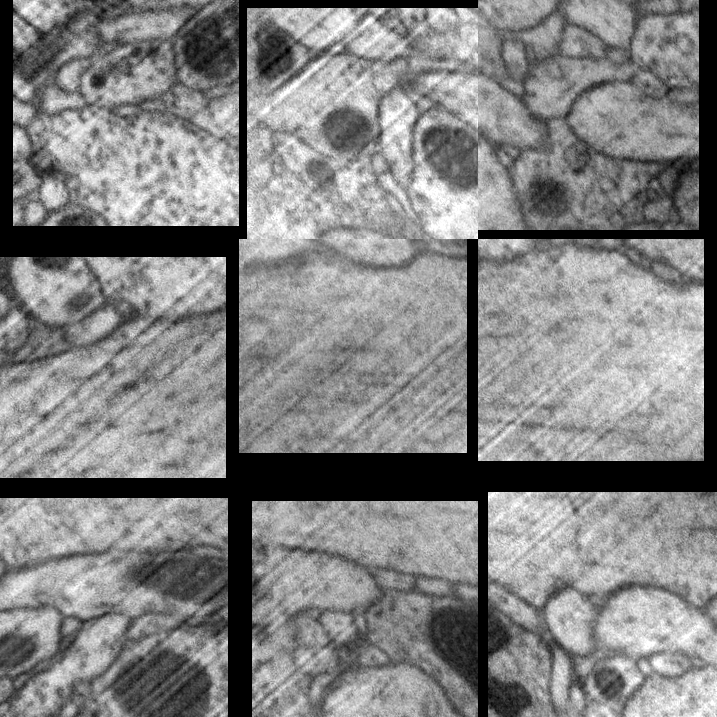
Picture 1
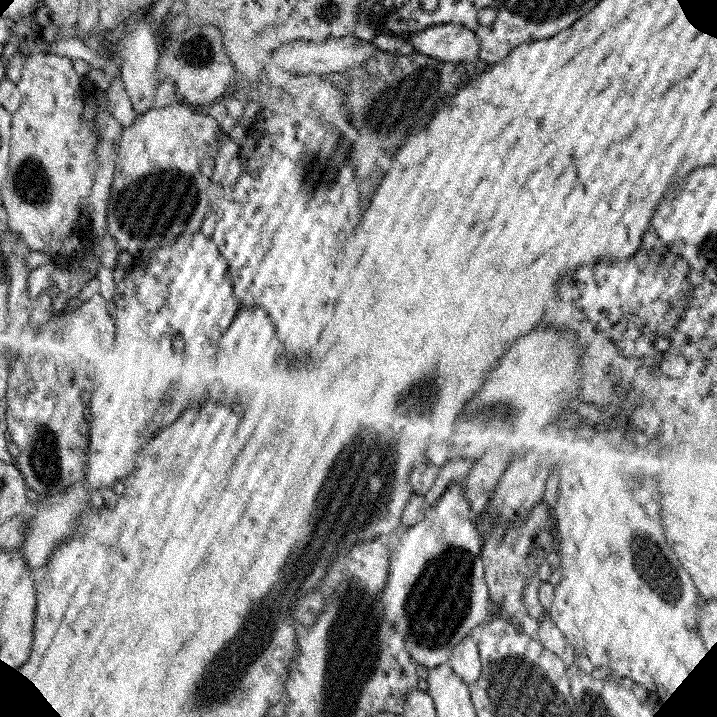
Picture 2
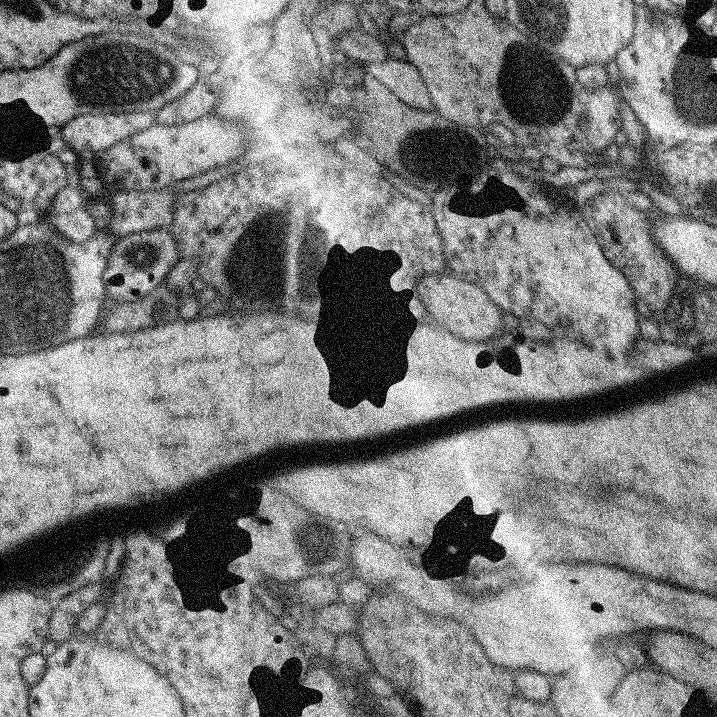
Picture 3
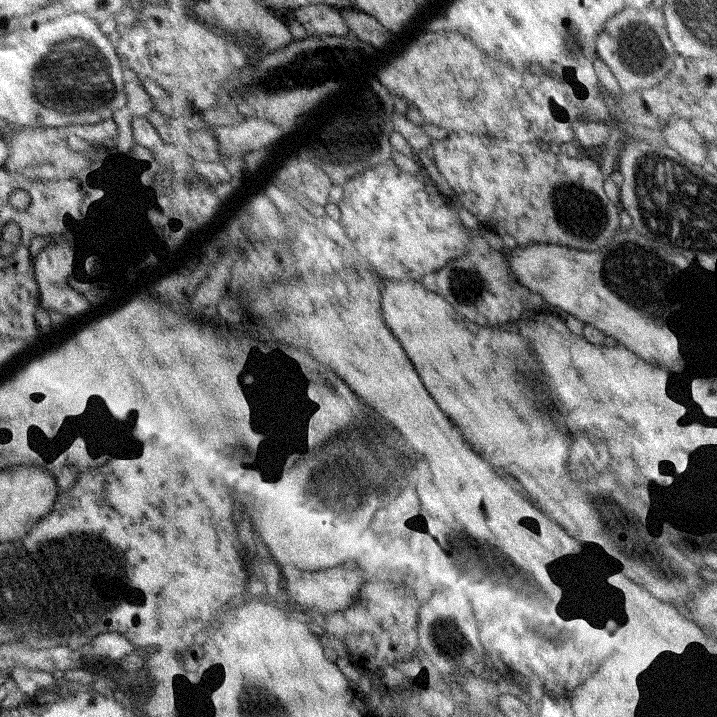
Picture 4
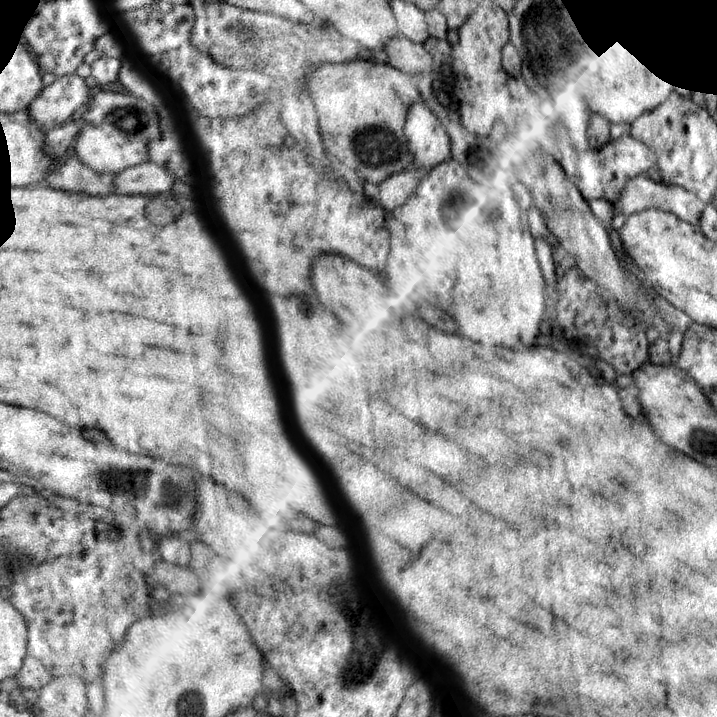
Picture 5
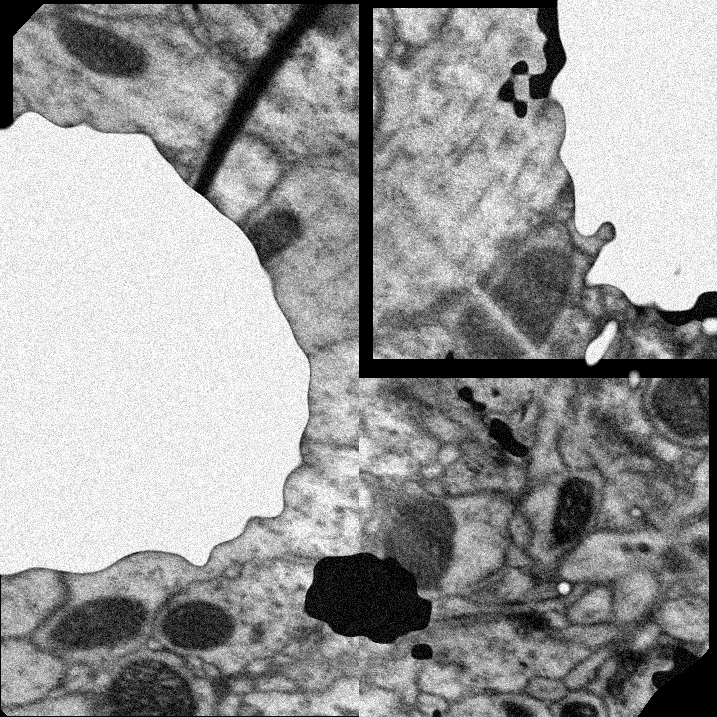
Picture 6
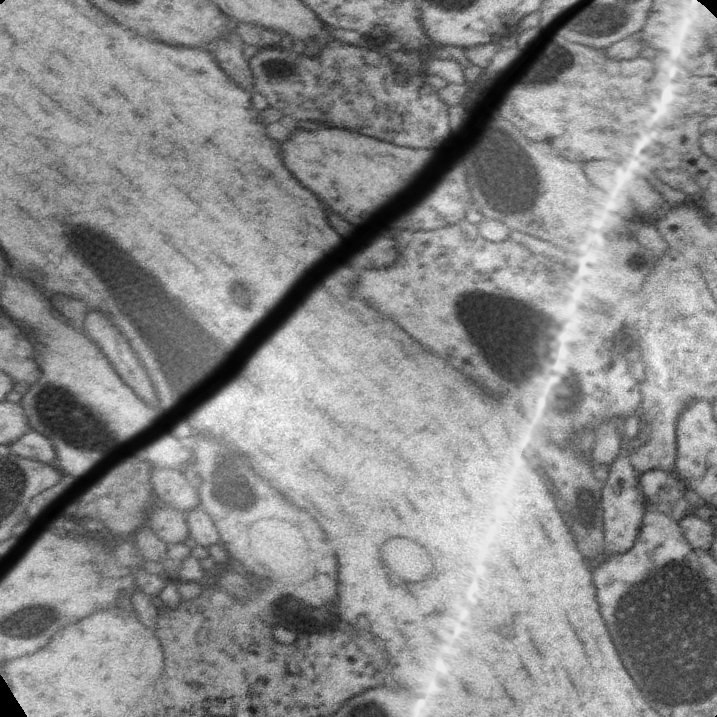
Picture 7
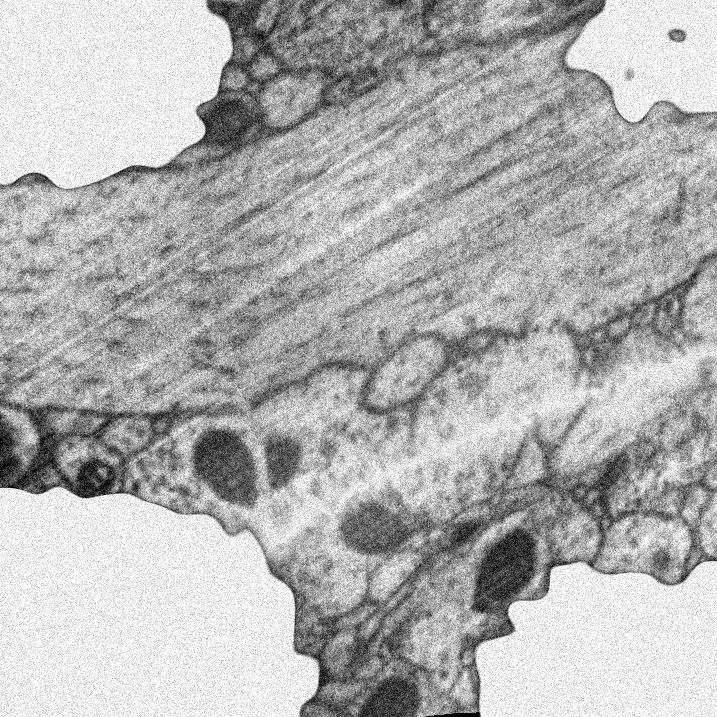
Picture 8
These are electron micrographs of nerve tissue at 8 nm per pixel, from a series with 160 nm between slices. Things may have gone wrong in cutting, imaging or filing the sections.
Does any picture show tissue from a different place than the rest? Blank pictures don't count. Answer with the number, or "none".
none

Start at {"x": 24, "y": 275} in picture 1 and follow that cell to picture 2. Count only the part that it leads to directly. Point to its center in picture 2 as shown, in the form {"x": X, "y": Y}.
{"x": 455, "y": 42}

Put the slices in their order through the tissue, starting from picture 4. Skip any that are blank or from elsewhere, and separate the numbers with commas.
4, 6, 2, 7, 3, 8, 5, 1

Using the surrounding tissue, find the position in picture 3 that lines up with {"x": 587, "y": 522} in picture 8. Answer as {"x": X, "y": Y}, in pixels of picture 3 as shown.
{"x": 622, "y": 138}

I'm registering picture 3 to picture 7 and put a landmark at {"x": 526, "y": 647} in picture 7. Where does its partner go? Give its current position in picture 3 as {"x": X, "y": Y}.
{"x": 99, "y": 433}

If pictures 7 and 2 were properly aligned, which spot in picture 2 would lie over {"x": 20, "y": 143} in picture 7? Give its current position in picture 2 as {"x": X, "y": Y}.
{"x": 175, "y": 705}

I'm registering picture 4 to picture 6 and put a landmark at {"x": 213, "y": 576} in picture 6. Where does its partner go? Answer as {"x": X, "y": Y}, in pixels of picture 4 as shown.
{"x": 533, "y": 241}

